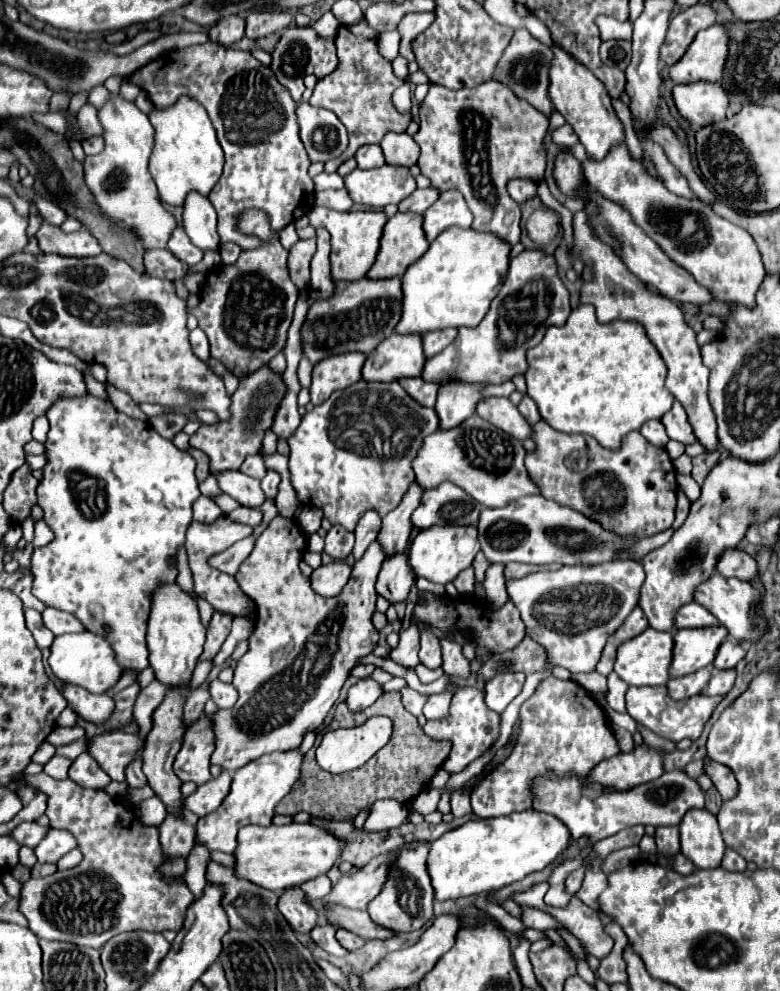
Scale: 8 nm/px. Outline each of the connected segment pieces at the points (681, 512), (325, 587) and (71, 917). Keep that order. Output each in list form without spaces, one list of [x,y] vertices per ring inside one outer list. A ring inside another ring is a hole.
[[[678,492],[678,506],[676,506],[676,520],[674,520],[674,524],[672,524],[672,530],[678,530],[682,524],[684,524],[684,520],[686,520],[686,516],[688,516],[688,510],[690,510],[690,500],[686,498],[686,494],[684,492]]]
[[[346,560],[322,564],[310,576],[312,588],[322,596],[336,596],[346,586],[350,574],[352,574],[352,566]]]
[[[44,772],[36,776],[24,776],[20,782],[16,782],[16,786],[24,786],[24,784],[34,784],[34,788],[40,788],[40,792],[48,796],[46,816],[50,818],[50,826],[72,832],[74,838],[78,840],[80,852],[84,854],[84,860],[72,870],[64,870],[64,872],[58,870],[56,874],[50,874],[46,878],[30,878],[22,882],[22,888],[20,888],[22,914],[28,918],[30,930],[38,938],[64,940],[64,942],[72,942],[76,946],[88,946],[88,948],[102,948],[110,938],[122,932],[130,932],[130,930],[178,932],[182,928],[184,912],[192,904],[194,896],[188,890],[184,880],[170,882],[170,884],[162,880],[158,866],[164,862],[164,858],[160,856],[160,842],[158,842],[156,828],[144,826],[138,818],[130,818],[132,810],[124,808],[104,790],[80,788],[72,780],[54,780]]]

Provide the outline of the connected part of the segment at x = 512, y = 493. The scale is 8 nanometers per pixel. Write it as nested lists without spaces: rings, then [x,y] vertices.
[[[478,414],[464,420],[460,426],[450,430],[436,430],[424,438],[422,448],[412,460],[412,470],[416,476],[416,484],[424,490],[436,488],[442,482],[452,482],[468,492],[476,502],[488,508],[500,508],[508,504],[508,500],[518,500],[528,494],[540,494],[536,484],[528,478],[524,466],[526,450],[520,440],[508,436],[506,432],[480,420]]]

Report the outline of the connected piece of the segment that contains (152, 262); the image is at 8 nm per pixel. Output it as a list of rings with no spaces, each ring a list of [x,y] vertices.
[[[152,250],[144,254],[144,268],[146,274],[164,278],[164,280],[178,280],[188,272],[188,264],[178,260],[174,254],[168,250]]]

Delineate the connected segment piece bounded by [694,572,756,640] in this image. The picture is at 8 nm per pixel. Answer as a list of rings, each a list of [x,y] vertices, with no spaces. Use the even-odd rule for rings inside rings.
[[[714,572],[694,590],[694,600],[712,612],[736,640],[744,640],[744,636],[748,636],[748,628],[752,628],[752,616],[748,616],[752,596],[756,596],[756,588],[752,588],[748,582],[724,578],[718,572]]]

